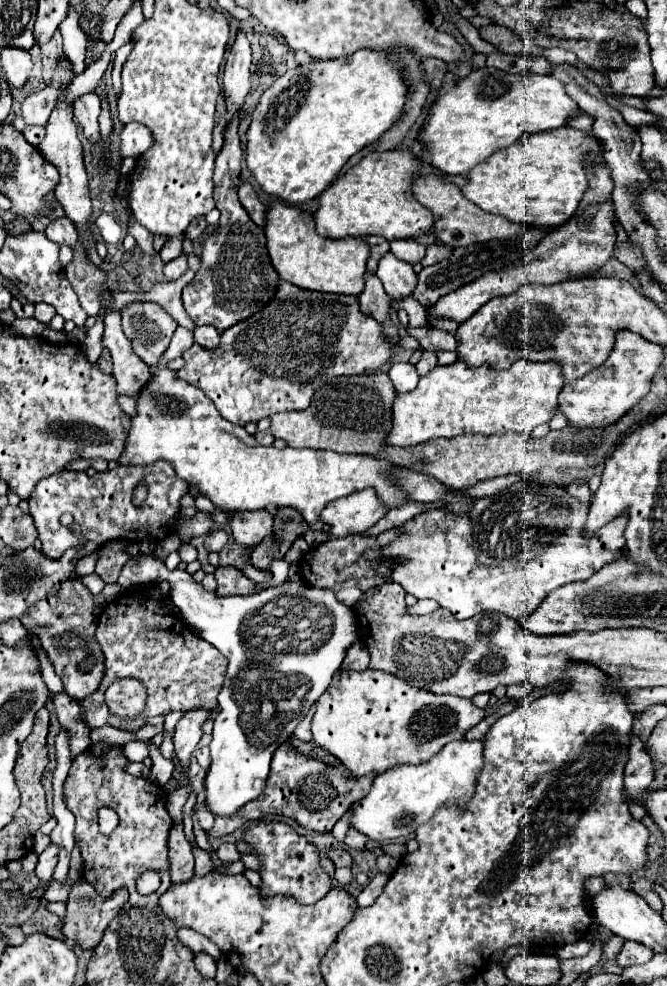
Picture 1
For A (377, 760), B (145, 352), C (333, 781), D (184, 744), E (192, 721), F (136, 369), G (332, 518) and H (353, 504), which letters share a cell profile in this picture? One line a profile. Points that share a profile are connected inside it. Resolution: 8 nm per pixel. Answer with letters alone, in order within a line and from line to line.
A
B
C
D E
F
G H

